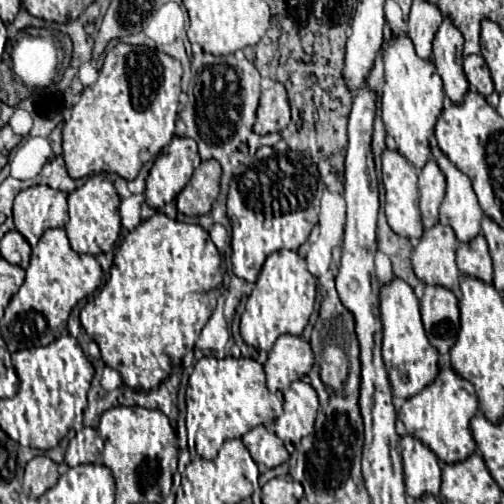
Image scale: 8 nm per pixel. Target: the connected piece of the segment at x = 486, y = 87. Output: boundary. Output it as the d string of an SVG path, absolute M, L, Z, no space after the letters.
M467 56L463 60L463 72L469 80L469 84L481 94L481 96L489 96L493 92L493 80L489 74L489 68L485 64L485 60L481 56Z

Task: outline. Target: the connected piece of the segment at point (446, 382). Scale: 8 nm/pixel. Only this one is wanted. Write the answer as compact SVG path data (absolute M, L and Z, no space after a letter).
M443 368L433 384L421 390L417 396L407 398L399 410L399 418L405 424L409 436L421 440L441 462L455 464L475 452L475 440L471 434L471 418L479 412L477 394L471 382L463 380L451 368Z

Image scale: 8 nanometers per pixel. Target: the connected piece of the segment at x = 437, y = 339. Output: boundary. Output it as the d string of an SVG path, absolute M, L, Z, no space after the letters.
M425 286L421 316L429 342L439 350L439 354L447 354L459 332L459 302L455 294L441 286Z

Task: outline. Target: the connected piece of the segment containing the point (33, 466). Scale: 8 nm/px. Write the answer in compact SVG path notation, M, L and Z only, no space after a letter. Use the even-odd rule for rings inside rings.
M35 456L24 469L23 492L29 498L39 498L57 484L57 464L47 456Z

